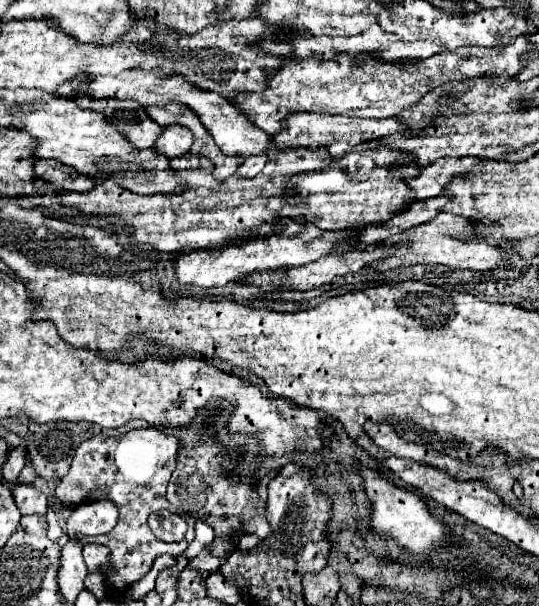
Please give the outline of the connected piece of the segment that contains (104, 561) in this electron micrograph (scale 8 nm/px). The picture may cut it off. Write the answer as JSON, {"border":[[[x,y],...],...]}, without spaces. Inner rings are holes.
{"border":[[[91,543],[85,545],[83,557],[89,571],[101,571],[101,573],[109,571],[109,549],[105,549],[103,545],[91,545]]]}

